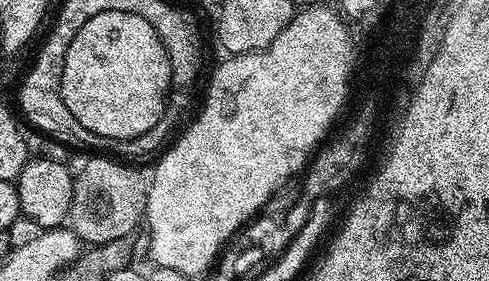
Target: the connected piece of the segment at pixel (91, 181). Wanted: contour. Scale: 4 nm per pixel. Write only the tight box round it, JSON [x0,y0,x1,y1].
[68,157,148,245]

